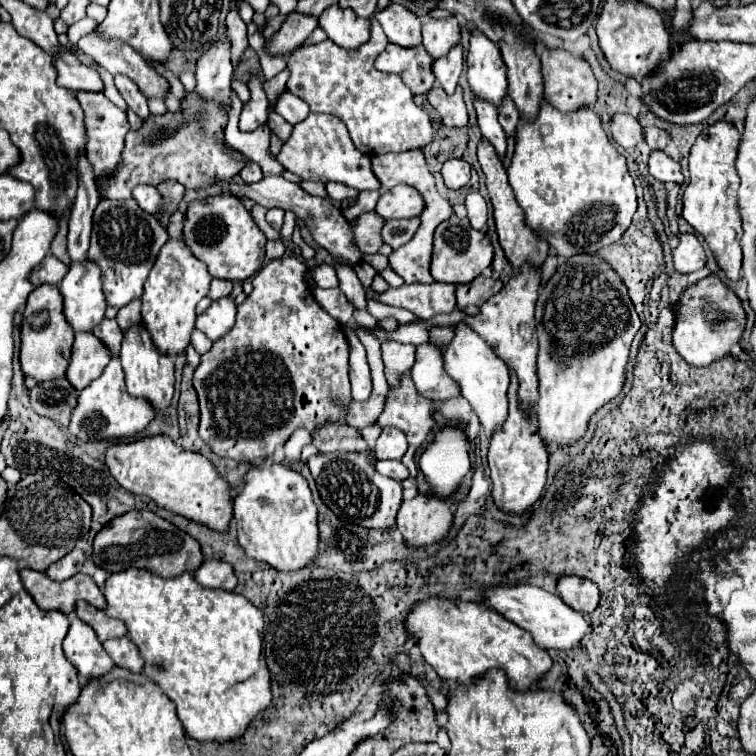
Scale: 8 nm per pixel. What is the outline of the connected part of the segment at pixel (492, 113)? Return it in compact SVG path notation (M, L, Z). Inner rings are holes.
M474 98L474 108L476 108L476 114L478 114L480 132L494 144L496 152L500 152L500 158L504 158L506 134L504 134L500 122L498 122L498 108L484 98Z

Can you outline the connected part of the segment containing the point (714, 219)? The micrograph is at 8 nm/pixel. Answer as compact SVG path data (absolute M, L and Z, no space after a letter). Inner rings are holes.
M718 120L710 124L696 138L690 152L690 184L684 192L684 210L682 216L690 226L694 226L710 244L718 266L726 270L730 280L740 278L742 268L742 220L738 212L738 186L740 178L736 172L736 156L738 156L740 132L732 122Z

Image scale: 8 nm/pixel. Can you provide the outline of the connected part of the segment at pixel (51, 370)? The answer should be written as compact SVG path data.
M42 284L30 292L26 310L22 316L20 340L22 340L20 364L26 376L32 376L38 382L44 382L44 380L62 378L66 374L66 368L72 356L74 332L72 332L72 326L68 326L68 320L64 316L64 302L58 286Z

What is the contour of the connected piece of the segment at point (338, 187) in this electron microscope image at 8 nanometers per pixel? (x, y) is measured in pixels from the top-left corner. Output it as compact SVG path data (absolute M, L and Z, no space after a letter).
M328 184L326 192L328 192L330 200L338 200L338 202L358 196L358 192L354 188L344 188L344 184Z

